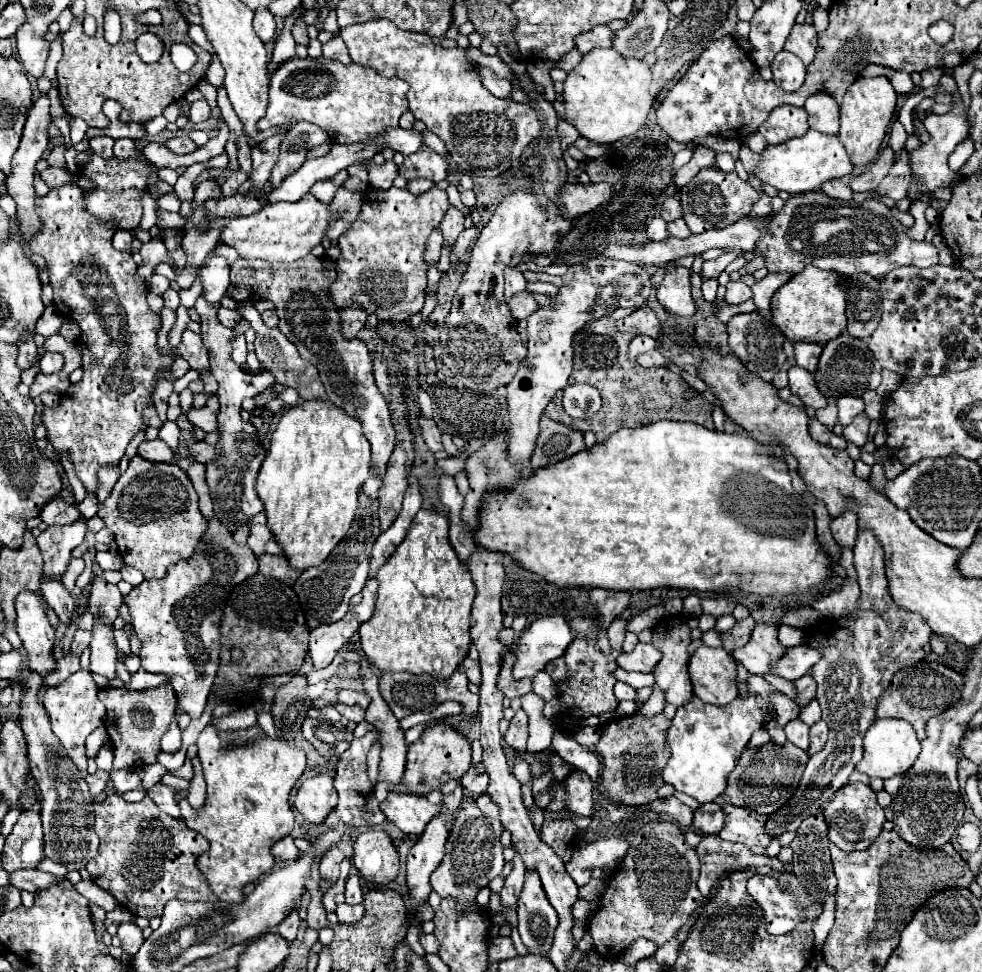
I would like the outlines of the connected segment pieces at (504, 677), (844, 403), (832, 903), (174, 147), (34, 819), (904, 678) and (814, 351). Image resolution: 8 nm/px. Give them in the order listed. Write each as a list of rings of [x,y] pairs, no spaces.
[[[506,654],[502,660],[502,670],[498,676],[498,688],[504,692],[506,698],[516,698],[516,696],[524,696],[532,690],[532,678],[524,678],[524,680],[516,680],[512,678],[512,666],[516,664],[514,654]]]
[[[842,396],[842,398],[836,400],[836,406],[838,406],[836,424],[842,424],[842,426],[848,426],[856,414],[864,412],[864,402],[862,402],[862,398]]]
[[[834,894],[826,898],[824,910],[822,910],[822,914],[816,918],[816,922],[814,922],[814,946],[816,946],[818,950],[822,948],[828,932],[830,932],[832,926],[834,926],[834,910],[836,910],[836,900],[834,900],[834,898],[836,898]]]
[[[174,136],[174,138],[166,140],[166,146],[168,146],[174,154],[190,154],[190,152],[194,152],[194,150],[198,148],[190,138],[184,138],[184,136]]]
[[[40,802],[24,810],[6,838],[2,852],[2,868],[6,872],[16,872],[20,868],[36,868],[44,858],[44,840],[42,840],[42,822],[40,822]]]
[[[918,662],[916,666],[908,666],[904,670],[898,670],[896,676],[892,678],[888,690],[880,696],[878,708],[876,708],[876,716],[878,718],[902,718],[908,720],[918,738],[924,738],[924,726],[928,722],[928,718],[942,714],[944,710],[948,710],[948,706],[954,706],[960,700],[964,682],[962,676],[954,670],[950,670],[944,664],[938,662]]]
[[[796,342],[794,344],[794,352],[796,352],[796,364],[814,372],[818,358],[822,354],[822,344],[814,344],[814,342]]]

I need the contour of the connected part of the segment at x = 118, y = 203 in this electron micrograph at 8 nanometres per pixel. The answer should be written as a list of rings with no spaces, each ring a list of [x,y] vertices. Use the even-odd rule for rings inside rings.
[[[86,150],[90,160],[82,166],[82,172],[88,180],[94,182],[94,188],[84,192],[86,210],[100,218],[102,222],[116,222],[122,230],[136,230],[142,220],[142,196],[148,186],[148,176],[152,174],[150,162],[144,156],[136,158],[100,158],[92,150]]]

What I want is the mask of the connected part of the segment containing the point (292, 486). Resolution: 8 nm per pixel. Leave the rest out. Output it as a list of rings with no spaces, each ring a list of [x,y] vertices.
[[[308,400],[284,410],[272,434],[268,456],[258,472],[256,490],[264,500],[268,526],[294,568],[304,570],[322,564],[332,548],[348,532],[358,508],[358,488],[368,480],[368,464],[370,444],[362,434],[360,422],[344,414],[344,410],[340,410],[332,402]]]

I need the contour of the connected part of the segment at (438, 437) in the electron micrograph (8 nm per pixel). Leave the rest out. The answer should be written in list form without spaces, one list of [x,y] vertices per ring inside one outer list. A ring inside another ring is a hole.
[[[420,416],[420,426],[422,426],[422,430],[424,430],[424,438],[426,438],[428,448],[430,448],[432,452],[442,452],[444,446],[442,446],[442,434],[440,434],[438,426],[436,426],[434,422],[422,418],[422,416]]]

